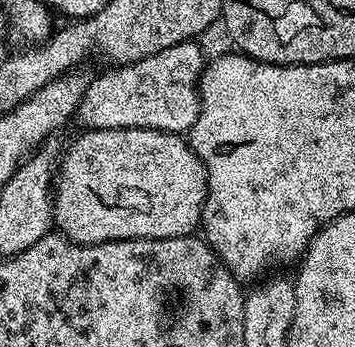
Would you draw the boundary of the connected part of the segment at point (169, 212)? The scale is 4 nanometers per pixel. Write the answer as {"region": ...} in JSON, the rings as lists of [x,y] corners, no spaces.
{"region":[[[90,129],[81,132],[81,137],[69,147],[65,153],[62,153],[62,160],[58,165],[58,172],[54,177],[54,196],[52,199],[52,219],[55,228],[59,230],[63,236],[69,241],[76,241],[79,245],[97,245],[103,241],[133,241],[136,237],[153,237],[154,239],[166,239],[167,237],[187,237],[195,234],[201,228],[202,218],[204,215],[204,200],[208,194],[208,176],[206,175],[206,167],[202,163],[202,159],[198,159],[198,155],[193,151],[191,144],[181,134],[178,133],[163,133],[157,129]]]}

